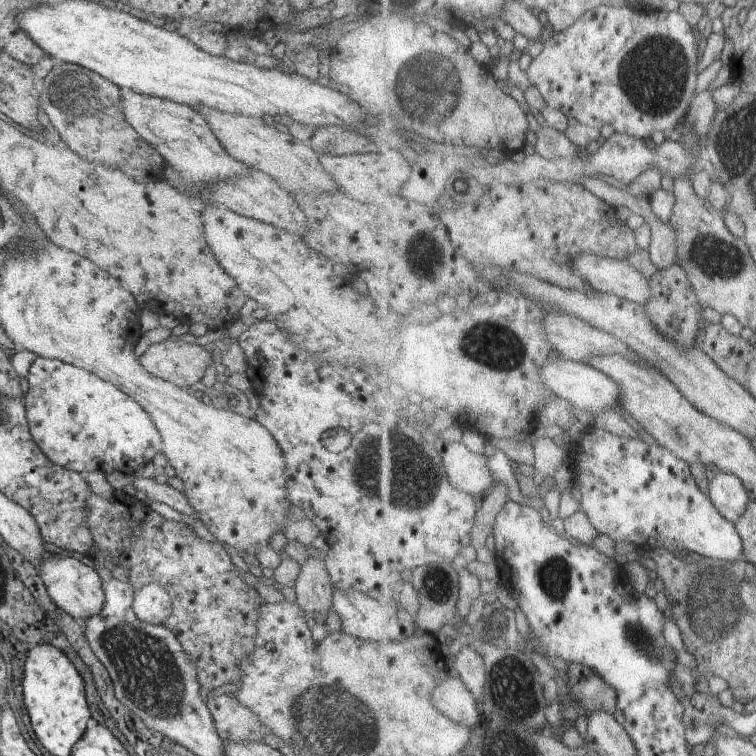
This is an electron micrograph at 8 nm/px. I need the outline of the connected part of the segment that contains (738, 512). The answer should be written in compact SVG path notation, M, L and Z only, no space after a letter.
M721 472L710 483L710 493L714 502L731 521L740 522L753 501L745 480L736 474Z

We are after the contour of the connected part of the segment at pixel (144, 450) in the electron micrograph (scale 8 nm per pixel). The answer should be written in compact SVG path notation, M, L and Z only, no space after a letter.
M37 357L24 379L29 388L25 390L23 402L34 442L59 467L75 473L102 470L107 474L119 470L134 475L138 468L163 451L164 443L149 414L133 398L95 374L58 359Z

